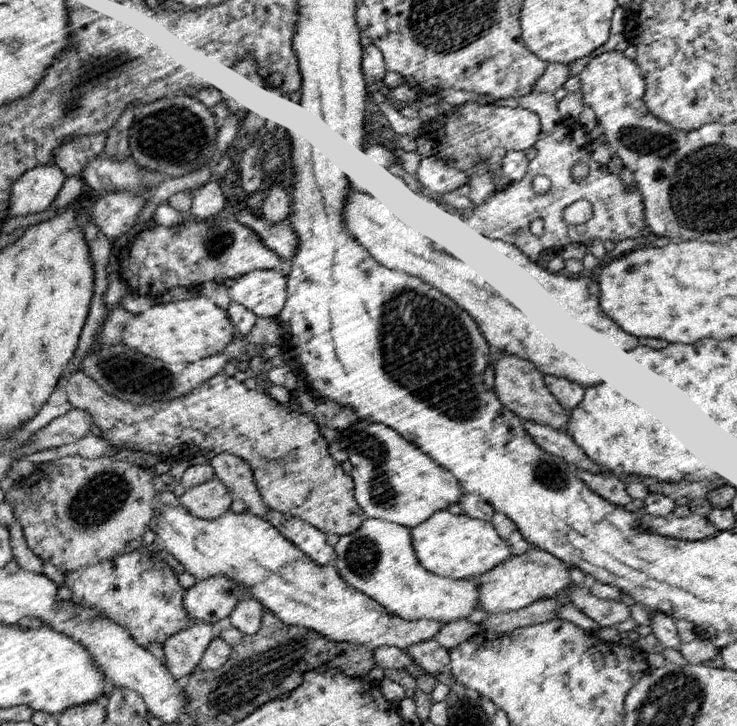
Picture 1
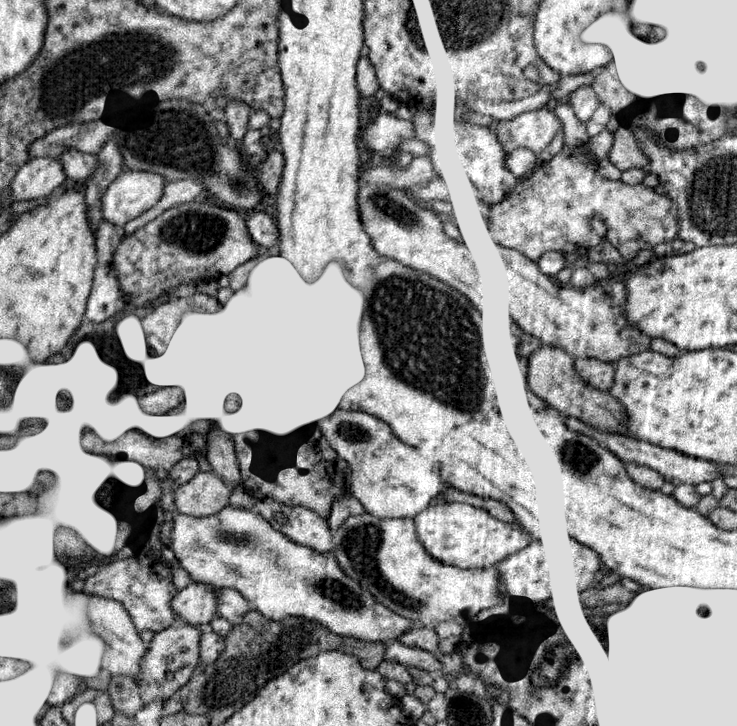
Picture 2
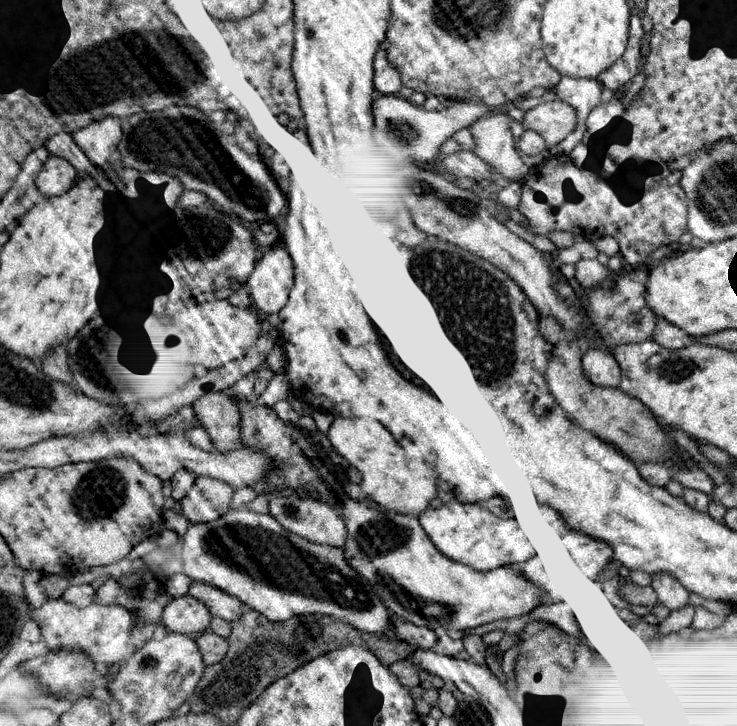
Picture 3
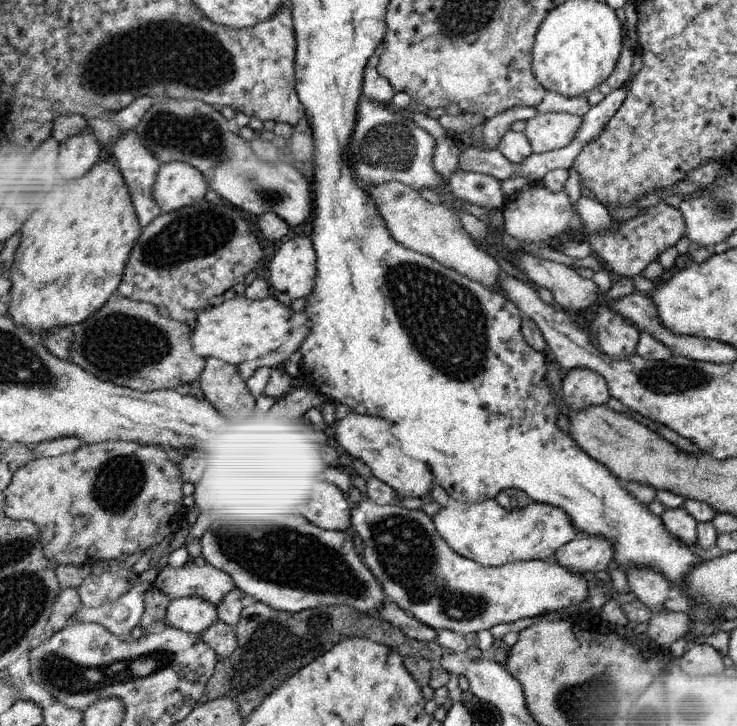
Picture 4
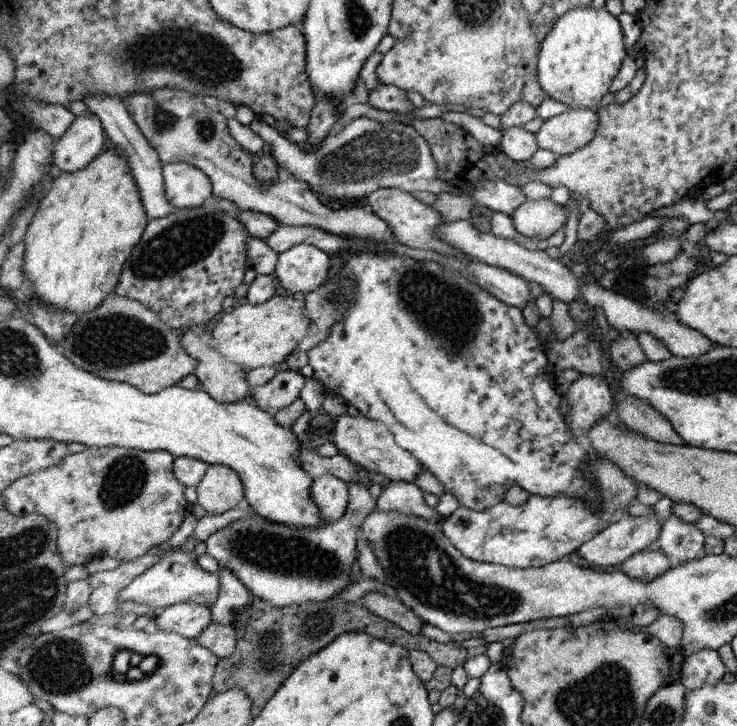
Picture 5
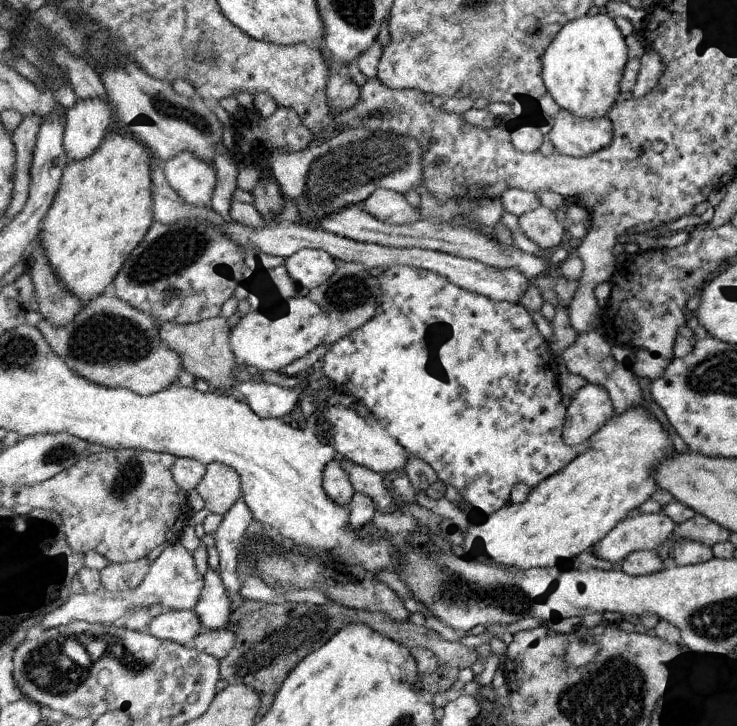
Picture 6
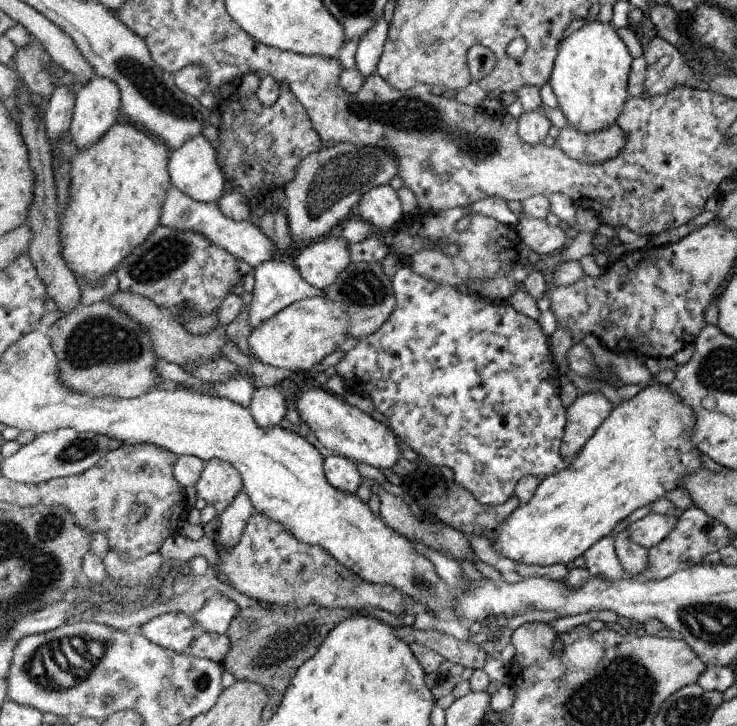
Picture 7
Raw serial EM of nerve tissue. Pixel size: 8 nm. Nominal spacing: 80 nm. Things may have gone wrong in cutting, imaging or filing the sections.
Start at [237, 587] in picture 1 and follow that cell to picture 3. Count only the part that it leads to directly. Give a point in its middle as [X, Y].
[184, 617]

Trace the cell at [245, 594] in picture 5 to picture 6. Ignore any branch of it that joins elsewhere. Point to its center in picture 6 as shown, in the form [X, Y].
[236, 522]

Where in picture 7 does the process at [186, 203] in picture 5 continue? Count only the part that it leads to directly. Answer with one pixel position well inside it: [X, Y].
[194, 169]

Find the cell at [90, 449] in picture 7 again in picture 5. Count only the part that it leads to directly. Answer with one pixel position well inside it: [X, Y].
[23, 459]

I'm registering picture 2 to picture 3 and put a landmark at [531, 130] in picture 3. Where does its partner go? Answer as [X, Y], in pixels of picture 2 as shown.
[525, 139]

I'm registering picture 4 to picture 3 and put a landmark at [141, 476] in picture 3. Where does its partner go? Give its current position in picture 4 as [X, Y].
[155, 467]

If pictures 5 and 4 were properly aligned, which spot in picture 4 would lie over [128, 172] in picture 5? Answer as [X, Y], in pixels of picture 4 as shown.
[128, 172]

